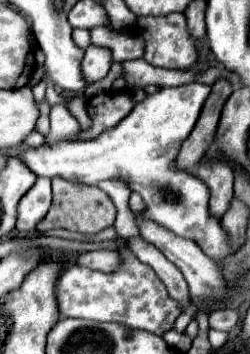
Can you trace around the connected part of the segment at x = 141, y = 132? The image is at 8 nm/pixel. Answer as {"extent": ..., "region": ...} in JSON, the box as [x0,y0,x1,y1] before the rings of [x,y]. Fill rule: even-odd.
{"extent":[16,82,234,262],"region":[[[192,82],[176,88],[162,88],[156,94],[146,96],[116,128],[106,130],[94,140],[74,140],[42,144],[38,148],[28,148],[16,156],[36,174],[46,178],[66,178],[86,186],[96,186],[100,180],[114,178],[136,190],[146,202],[144,218],[150,218],[178,236],[194,240],[206,256],[220,262],[234,254],[228,246],[228,236],[224,234],[220,220],[208,214],[208,186],[186,170],[174,166],[180,144],[192,132],[200,110],[212,92],[210,84]]]}

